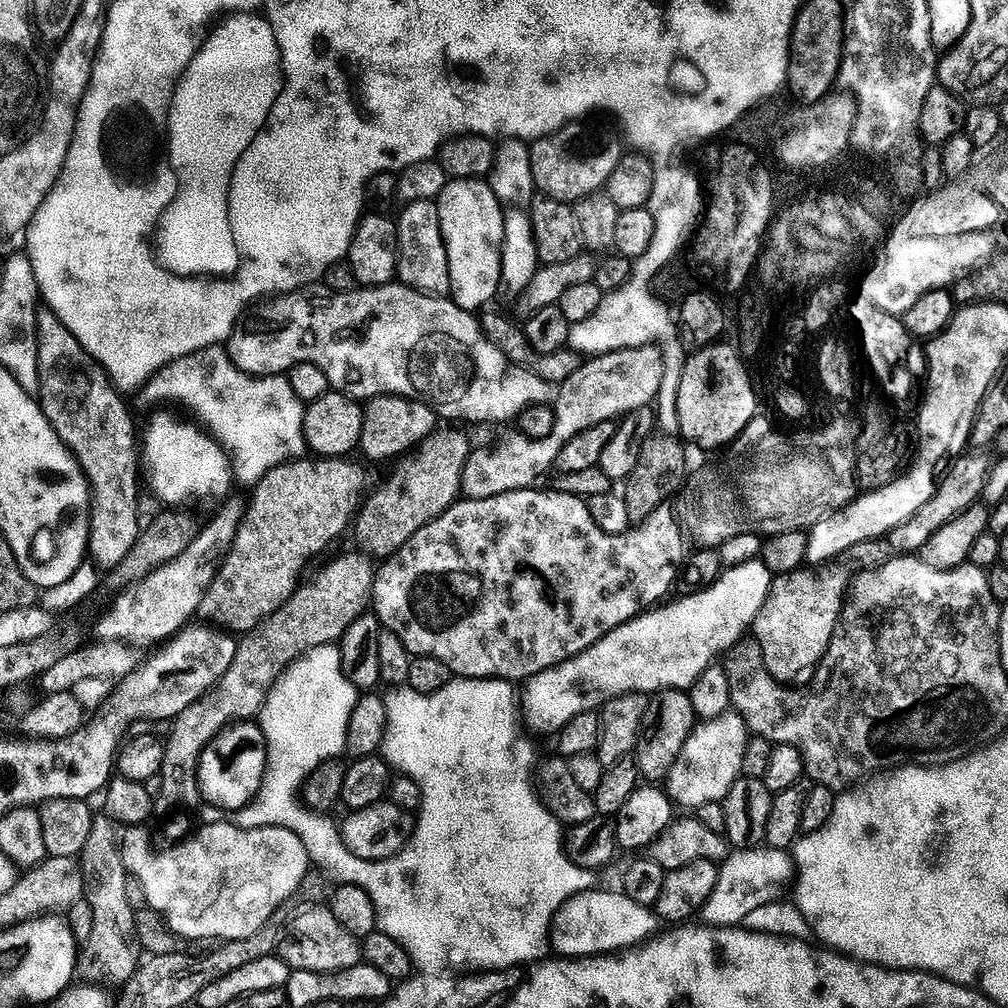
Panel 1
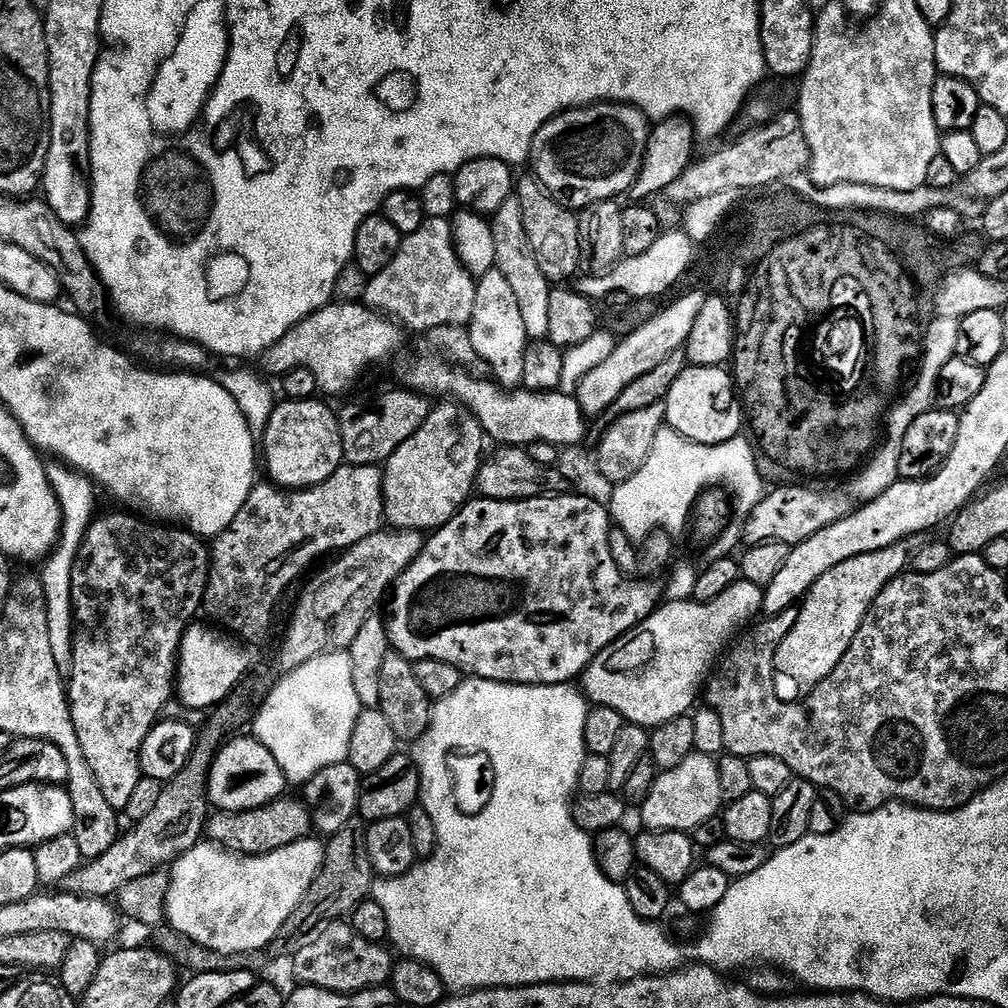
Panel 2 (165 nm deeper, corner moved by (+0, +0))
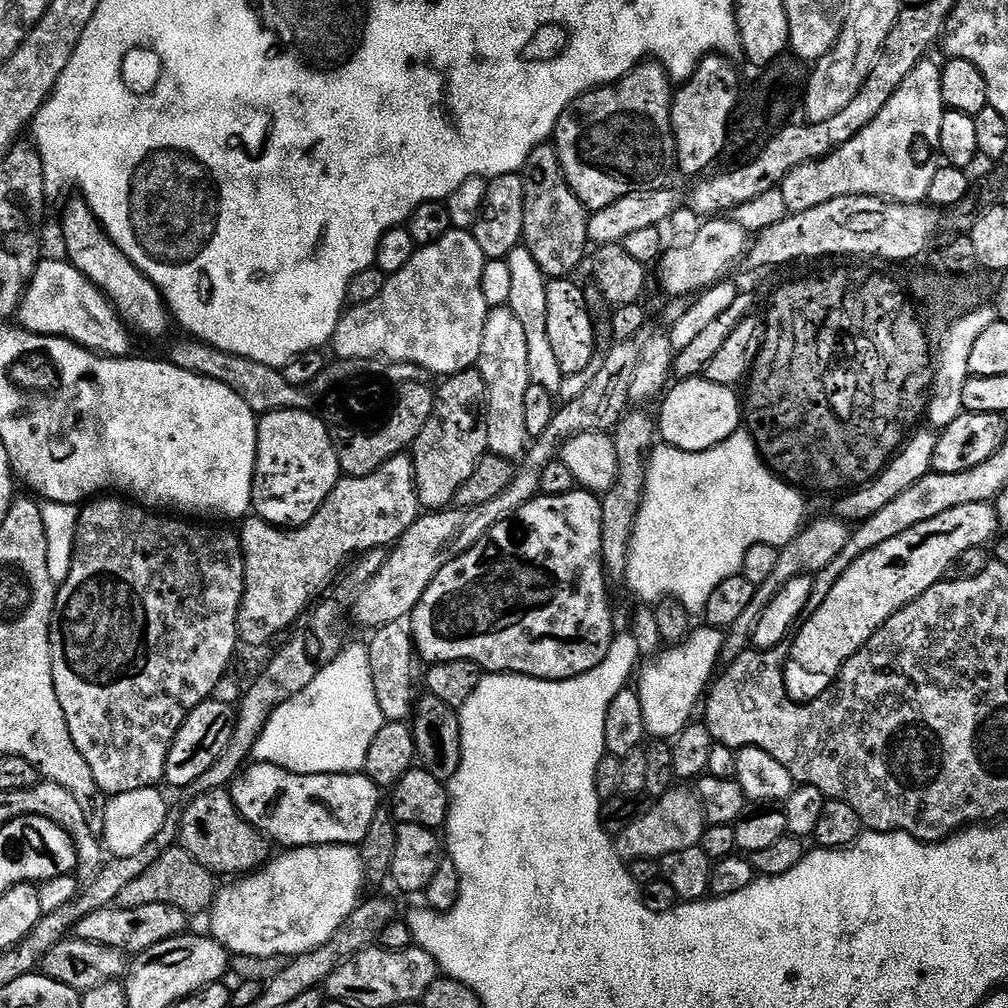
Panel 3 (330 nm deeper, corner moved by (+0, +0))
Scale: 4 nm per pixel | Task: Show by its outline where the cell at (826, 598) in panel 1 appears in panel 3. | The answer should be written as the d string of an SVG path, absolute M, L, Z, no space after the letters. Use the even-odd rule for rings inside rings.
M968 503L937 511L928 520L914 524L904 531L897 531L888 536L889 540L884 540L881 544L874 545L869 552L862 553L833 582L832 589L824 596L824 601L816 609L811 609L812 617L810 612L807 619L795 629L790 645L792 644L792 656L796 659L797 666L812 676L835 677L846 661L865 647L872 635L885 627L896 612L914 602L920 595L926 594L926 590L930 590L935 584L941 583L949 575L947 572L959 556L986 543L991 537L992 540L995 537L994 530L999 524L995 507L991 503Z

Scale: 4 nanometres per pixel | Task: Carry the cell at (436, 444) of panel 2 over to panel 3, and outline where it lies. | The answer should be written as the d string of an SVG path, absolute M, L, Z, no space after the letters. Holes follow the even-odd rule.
M469 370L456 376L447 377L444 384L435 393L436 409L418 434L416 443L410 449L412 469L416 471L416 493L420 499L421 509L444 510L455 501L462 482L474 474L476 464L485 455L488 447L488 430L486 427L486 386L479 371Z

